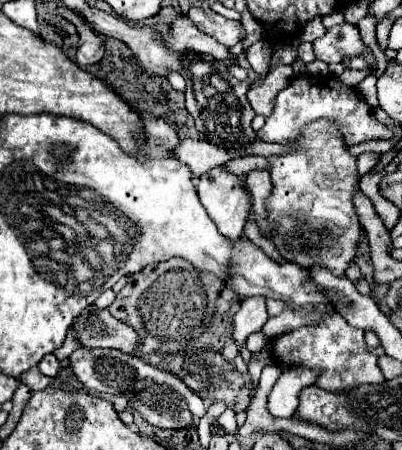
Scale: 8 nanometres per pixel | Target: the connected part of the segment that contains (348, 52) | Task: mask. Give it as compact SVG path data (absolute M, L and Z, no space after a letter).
M341 23L331 27L323 37L313 43L315 57L325 63L341 63L343 59L361 55L365 45L359 37L359 29L351 23Z

